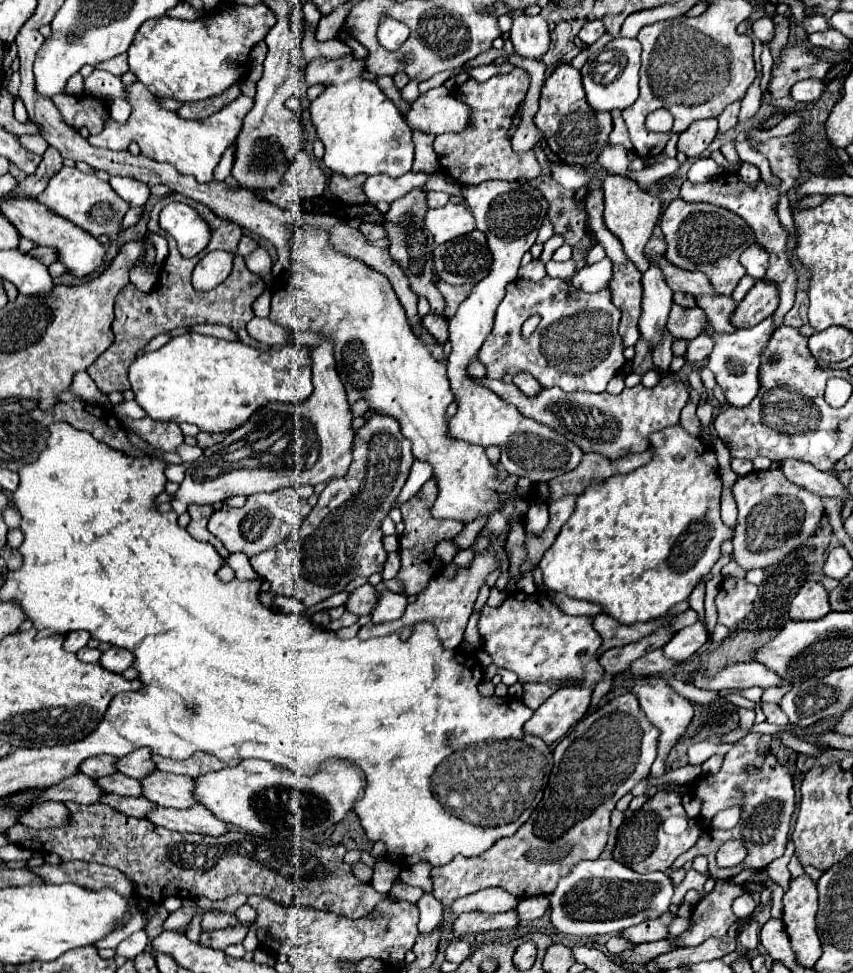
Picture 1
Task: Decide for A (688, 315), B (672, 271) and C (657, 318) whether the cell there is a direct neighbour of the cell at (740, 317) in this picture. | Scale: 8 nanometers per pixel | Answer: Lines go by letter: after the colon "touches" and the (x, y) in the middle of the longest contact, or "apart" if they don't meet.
A: apart
B: apart
C: apart

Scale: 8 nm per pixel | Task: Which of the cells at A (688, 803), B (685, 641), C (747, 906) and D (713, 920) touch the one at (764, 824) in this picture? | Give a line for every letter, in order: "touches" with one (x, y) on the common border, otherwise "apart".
A: touches (700, 801)
B: apart
C: apart
D: touches (723, 878)

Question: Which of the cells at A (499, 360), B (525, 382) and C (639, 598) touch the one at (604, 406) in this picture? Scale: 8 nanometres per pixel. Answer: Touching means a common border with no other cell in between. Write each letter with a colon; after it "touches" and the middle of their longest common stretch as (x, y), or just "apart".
A: touches (574, 391)
B: touches (524, 393)
C: touches (659, 429)

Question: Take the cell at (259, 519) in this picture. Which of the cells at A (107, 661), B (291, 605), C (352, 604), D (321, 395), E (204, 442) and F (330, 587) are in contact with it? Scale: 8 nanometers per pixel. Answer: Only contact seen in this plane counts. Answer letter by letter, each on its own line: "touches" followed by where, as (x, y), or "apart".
A: apart
B: apart
C: apart
D: touches (272, 491)
E: apart
F: touches (283, 539)

